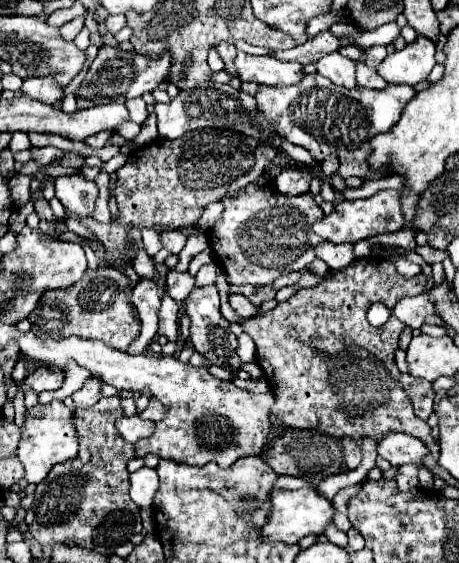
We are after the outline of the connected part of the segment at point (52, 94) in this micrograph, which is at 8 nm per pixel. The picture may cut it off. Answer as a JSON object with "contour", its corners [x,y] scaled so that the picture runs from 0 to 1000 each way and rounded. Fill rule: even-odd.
{"contour":[[[57,139],[44,163],[96,185],[118,185],[122,178],[135,174],[135,156],[126,149],[113,149],[113,142],[96,142],[96,139]]]}

